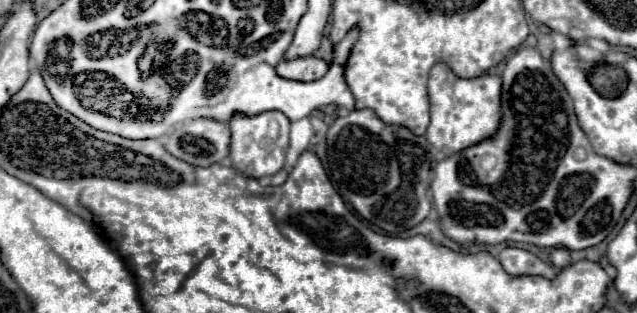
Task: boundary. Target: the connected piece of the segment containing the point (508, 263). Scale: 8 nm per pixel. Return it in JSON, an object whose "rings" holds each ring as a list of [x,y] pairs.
{"rings":[[[517,247],[503,249],[499,253],[499,263],[513,277],[539,275],[539,277],[545,277],[545,279],[553,279],[557,275],[555,267],[551,263],[543,263],[537,255],[525,251],[525,249],[517,249]]]}

